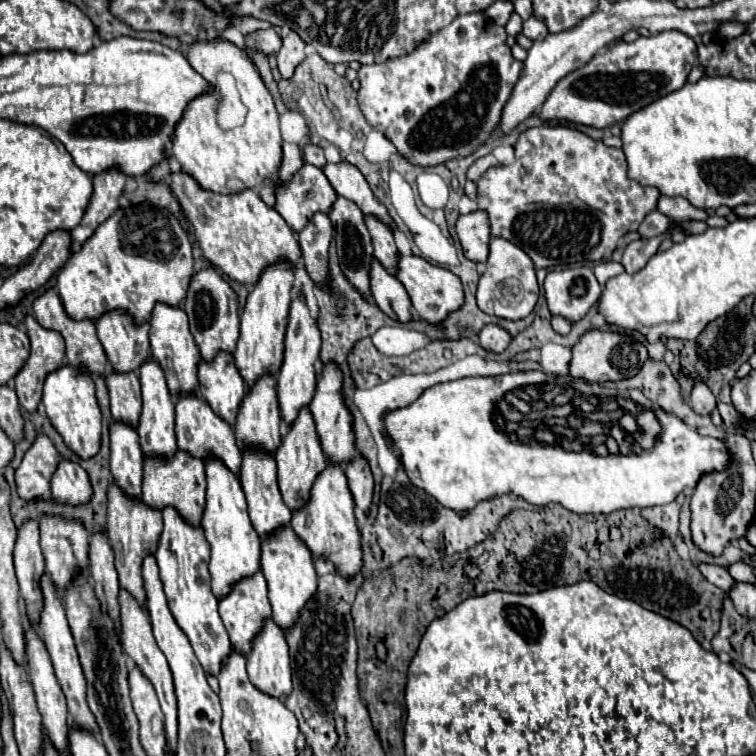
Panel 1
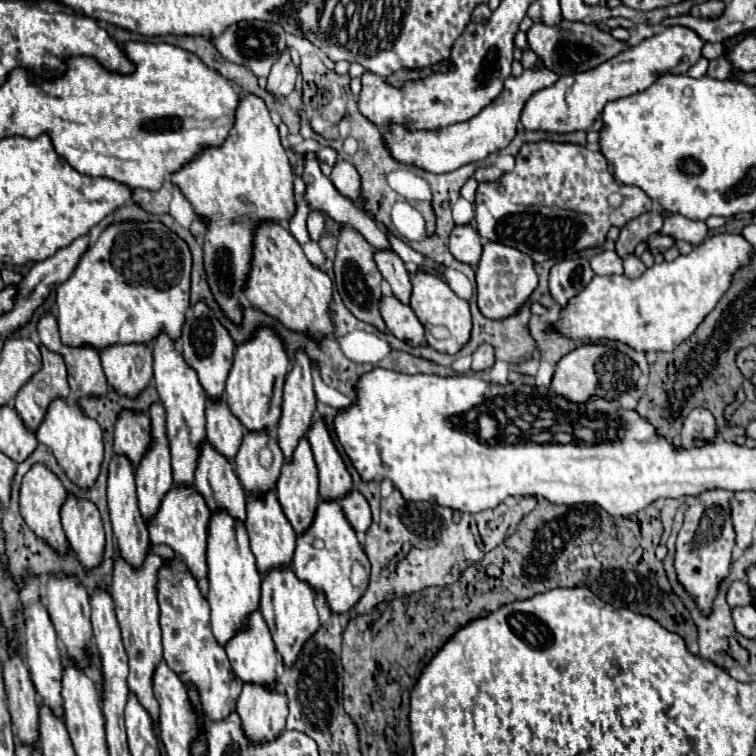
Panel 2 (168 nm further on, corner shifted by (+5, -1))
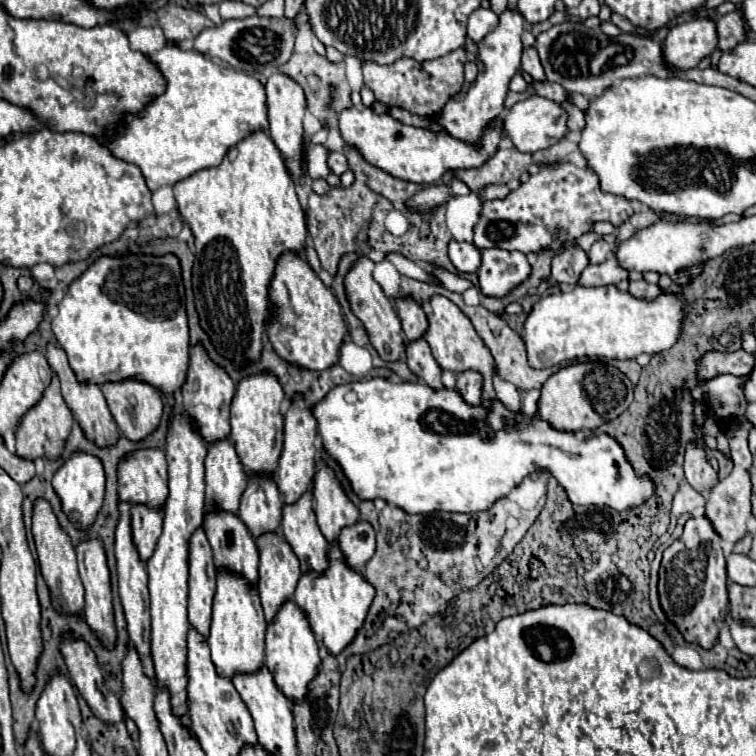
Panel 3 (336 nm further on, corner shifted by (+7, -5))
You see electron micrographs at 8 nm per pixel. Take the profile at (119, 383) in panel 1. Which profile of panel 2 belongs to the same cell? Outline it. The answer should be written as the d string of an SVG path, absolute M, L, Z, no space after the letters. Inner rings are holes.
M122 410L114 428L114 452L126 454L136 466L150 444L150 418L144 412Z

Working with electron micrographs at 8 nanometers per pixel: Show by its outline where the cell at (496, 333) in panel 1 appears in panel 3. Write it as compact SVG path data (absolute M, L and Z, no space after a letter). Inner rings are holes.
M474 370L462 372L456 380L456 390L460 390L460 396L472 404L478 406L480 404L480 396L482 396L482 376Z

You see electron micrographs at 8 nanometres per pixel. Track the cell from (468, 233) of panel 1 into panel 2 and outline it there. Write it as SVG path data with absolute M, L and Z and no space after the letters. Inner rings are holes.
M464 224L456 226L450 234L450 252L456 260L470 264L472 268L478 266L480 254L482 254L482 238L474 230L474 226Z

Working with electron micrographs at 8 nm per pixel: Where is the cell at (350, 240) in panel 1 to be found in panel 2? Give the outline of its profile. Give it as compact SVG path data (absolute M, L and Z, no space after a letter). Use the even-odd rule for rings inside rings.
M342 226L338 232L338 246L336 246L336 260L334 260L334 274L336 274L336 288L346 304L346 308L362 322L368 322L376 326L378 330L386 330L386 324L378 312L378 300L382 296L380 292L380 282L382 274L378 272L374 258L372 258L372 248L370 244L362 238L358 230L352 226Z

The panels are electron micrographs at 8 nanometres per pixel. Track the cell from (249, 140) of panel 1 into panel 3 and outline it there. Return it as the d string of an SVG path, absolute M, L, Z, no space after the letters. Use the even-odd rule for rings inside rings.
M254 132L230 148L218 168L200 170L174 184L174 196L182 220L194 234L196 260L192 268L192 288L200 326L212 340L216 352L228 358L238 370L244 370L246 364L256 364L262 358L262 338L266 334L266 322L272 318L268 290L276 262L284 252L302 254L306 246L306 214L296 198L294 180L268 134Z

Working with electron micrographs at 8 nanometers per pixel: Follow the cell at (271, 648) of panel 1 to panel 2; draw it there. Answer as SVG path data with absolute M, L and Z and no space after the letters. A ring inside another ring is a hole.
M244 684L236 710L250 740L274 740L286 724L286 692L282 692L278 686L274 686L274 690L266 690L266 686Z

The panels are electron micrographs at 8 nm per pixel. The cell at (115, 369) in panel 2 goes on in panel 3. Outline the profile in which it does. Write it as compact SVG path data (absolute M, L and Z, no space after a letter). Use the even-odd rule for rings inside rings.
M128 380L128 382L120 382L120 384L108 382L102 386L102 394L108 402L114 422L118 424L118 430L130 442L134 442L134 444L142 442L146 436L150 436L158 428L162 412L164 412L164 402L162 402L162 394L156 388L152 388L150 384L136 382L136 380Z

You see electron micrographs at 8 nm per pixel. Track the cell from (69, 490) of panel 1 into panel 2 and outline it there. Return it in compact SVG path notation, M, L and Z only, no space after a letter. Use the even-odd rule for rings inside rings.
M68 494L60 508L60 518L64 534L82 566L96 566L104 552L104 528L96 504L88 498Z

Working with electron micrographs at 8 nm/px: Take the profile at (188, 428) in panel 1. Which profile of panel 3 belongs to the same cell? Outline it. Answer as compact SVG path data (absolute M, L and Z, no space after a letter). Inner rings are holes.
M216 512L206 516L204 530L214 552L214 564L220 566L220 562L224 562L224 566L232 566L232 570L248 574L256 586L258 550L244 522L230 512Z

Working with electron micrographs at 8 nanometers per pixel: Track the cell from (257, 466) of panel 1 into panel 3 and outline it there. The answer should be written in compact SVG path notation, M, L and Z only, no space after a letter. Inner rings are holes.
M280 532L262 534L260 538L256 538L256 546L260 550L258 594L260 594L262 608L264 608L264 616L268 622L272 622L272 618L276 618L276 610L280 610L280 606L292 598L292 590L296 590L296 582L300 580L302 572L298 566L298 558L294 556L292 548L288 546L288 542L284 540Z

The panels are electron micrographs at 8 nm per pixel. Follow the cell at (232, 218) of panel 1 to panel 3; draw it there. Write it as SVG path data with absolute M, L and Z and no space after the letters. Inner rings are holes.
M286 252L284 256L280 256L280 260L276 264L276 274L270 284L270 302L274 306L274 316L268 324L268 338L270 338L276 354L282 360L286 360L292 366L306 368L306 370L326 370L326 368L338 364L340 342L344 342L344 338L348 336L348 324L344 322L338 300L322 284L318 274L308 266L308 262L304 258L300 258L298 254L292 254L292 252Z

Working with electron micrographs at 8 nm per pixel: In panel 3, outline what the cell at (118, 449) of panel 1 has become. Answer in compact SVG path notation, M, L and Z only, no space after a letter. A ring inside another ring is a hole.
M120 502L120 522L116 528L116 560L118 560L118 592L120 592L120 600L124 606L124 614L126 614L126 622L128 622L128 632L130 632L130 640L136 648L136 652L140 654L140 658L144 658L144 674L148 674L148 678L152 678L156 682L154 676L154 664L152 664L152 656L150 656L150 610L148 610L148 572L144 570L144 562L138 558L134 542L132 542L132 534L130 534L130 504Z

